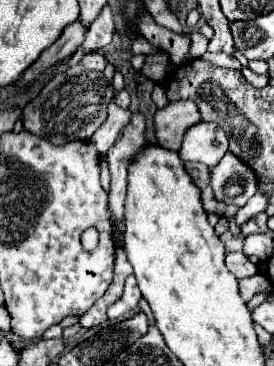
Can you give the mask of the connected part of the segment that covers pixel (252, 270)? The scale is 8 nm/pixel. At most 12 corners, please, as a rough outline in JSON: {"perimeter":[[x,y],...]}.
{"perimeter":[[227,253],[225,265],[237,279],[257,273],[243,253]]}

